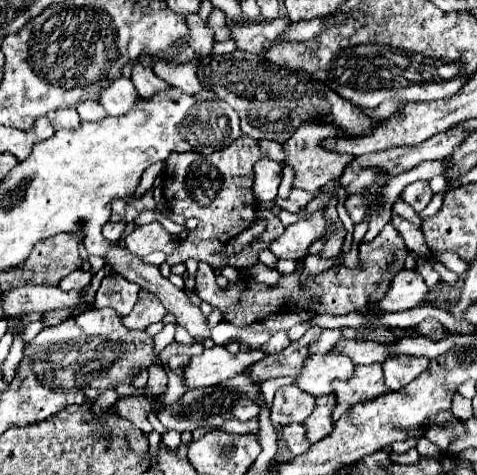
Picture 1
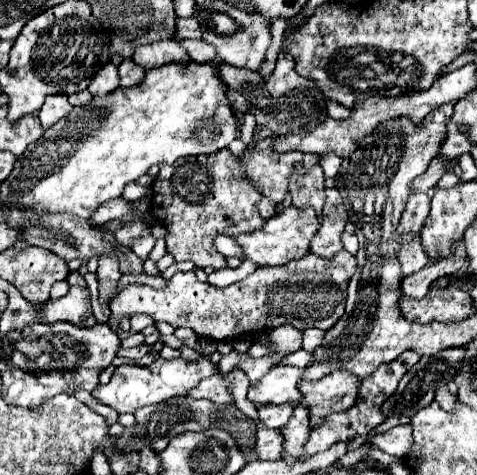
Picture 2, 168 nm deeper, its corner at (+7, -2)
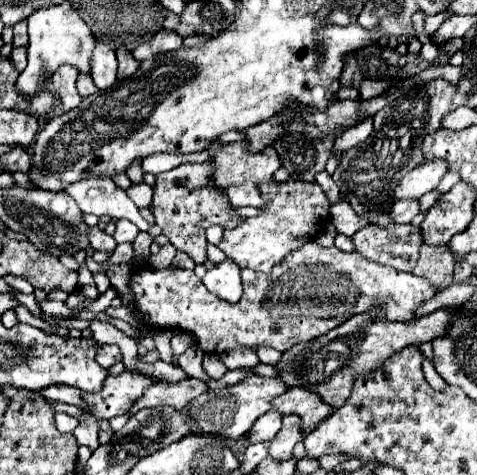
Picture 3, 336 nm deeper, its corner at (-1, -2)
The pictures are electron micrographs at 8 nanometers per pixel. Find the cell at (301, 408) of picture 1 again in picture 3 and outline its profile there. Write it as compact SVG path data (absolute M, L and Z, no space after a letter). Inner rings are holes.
M268 411L268 415L262 415L250 431L250 443L270 441L282 427L282 415L278 411Z

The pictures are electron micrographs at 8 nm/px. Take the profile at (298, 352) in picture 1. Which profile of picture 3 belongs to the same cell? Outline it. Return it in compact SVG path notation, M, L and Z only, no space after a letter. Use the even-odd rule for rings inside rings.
M182 379L178 383L156 383L152 385L142 397L140 397L140 403L136 403L136 407L132 407L130 415L136 413L138 409L144 409L144 407L158 407L158 405L170 405L170 407L176 407L176 409L184 409L188 407L188 403L192 399L196 399L198 395L206 393L208 391L208 385L200 379Z

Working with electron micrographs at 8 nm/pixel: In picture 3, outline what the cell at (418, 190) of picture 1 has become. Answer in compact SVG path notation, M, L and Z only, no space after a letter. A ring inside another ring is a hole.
M366 225L352 237L352 241L356 251L364 257L398 271L412 271L412 267L416 267L420 245L424 243L422 231L412 225L392 225L392 231L384 231L384 235L382 227Z

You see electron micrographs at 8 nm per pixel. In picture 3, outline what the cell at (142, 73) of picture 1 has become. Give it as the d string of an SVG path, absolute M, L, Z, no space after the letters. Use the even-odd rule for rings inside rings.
M124 47L116 49L116 57L118 57L118 79L128 79L140 69L140 63Z

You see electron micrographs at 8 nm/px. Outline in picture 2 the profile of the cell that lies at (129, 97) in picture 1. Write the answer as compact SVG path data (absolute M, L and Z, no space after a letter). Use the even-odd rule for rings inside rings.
M106 63L106 65L94 75L92 83L88 85L88 91L90 91L92 95L100 97L100 95L112 93L118 85L120 85L120 79L118 79L118 69L116 69L116 65Z

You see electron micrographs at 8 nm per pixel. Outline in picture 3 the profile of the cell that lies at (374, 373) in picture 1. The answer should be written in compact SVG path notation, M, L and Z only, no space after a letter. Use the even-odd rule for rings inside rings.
M292 387L288 393L276 397L272 401L274 409L278 409L282 415L296 413L302 417L302 427L314 427L320 421L326 419L326 415L332 415L332 407L322 401L322 397L310 389L304 387Z

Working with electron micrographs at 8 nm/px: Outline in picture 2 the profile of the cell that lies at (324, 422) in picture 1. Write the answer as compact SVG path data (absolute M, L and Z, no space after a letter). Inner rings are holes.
M294 407L292 419L286 423L286 427L282 427L282 435L284 435L284 453L298 457L310 435L306 407Z

